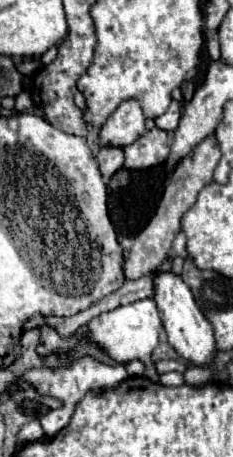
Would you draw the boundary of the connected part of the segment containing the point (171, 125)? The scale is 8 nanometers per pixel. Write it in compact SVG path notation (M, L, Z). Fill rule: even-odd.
M171 101L169 109L161 117L157 117L155 123L163 131L175 131L177 125L179 125L179 119L181 119L181 103L179 101Z

